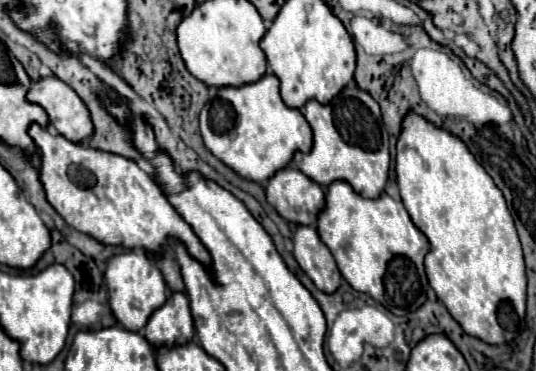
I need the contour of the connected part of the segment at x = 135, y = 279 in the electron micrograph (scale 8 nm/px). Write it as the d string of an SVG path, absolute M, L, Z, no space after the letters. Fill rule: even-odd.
M128 251L116 257L110 257L106 263L106 283L110 295L110 309L114 317L128 331L138 331L146 325L154 309L166 301L166 283L160 269L144 255L144 251Z

